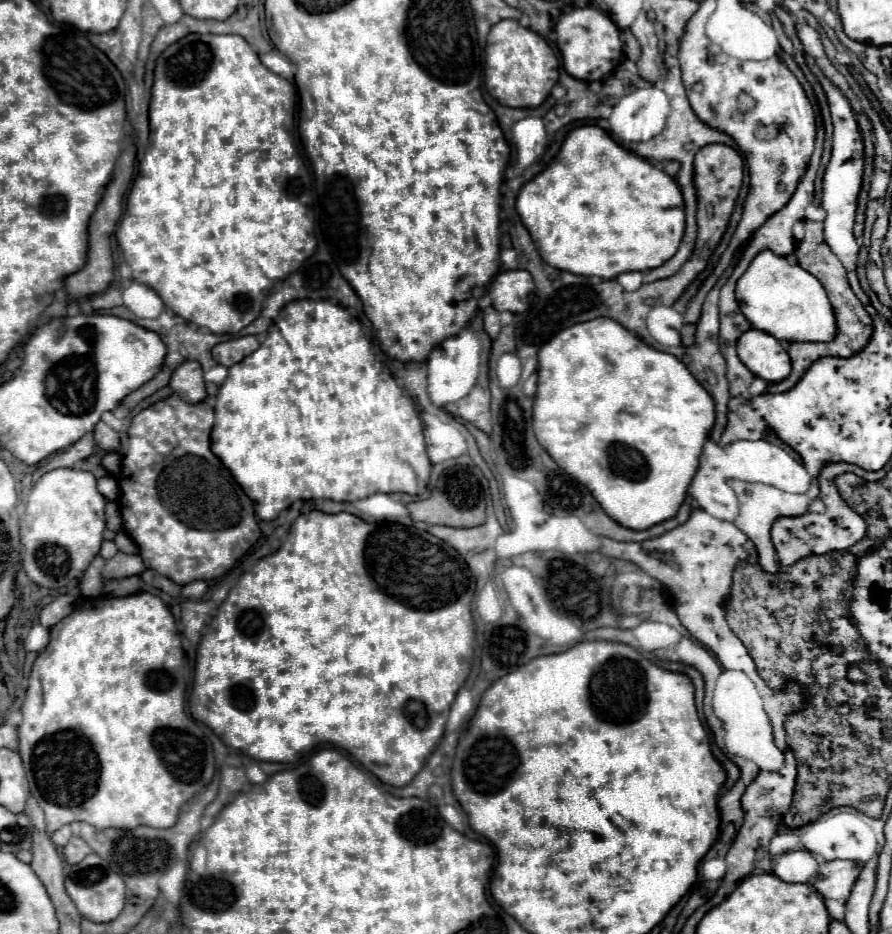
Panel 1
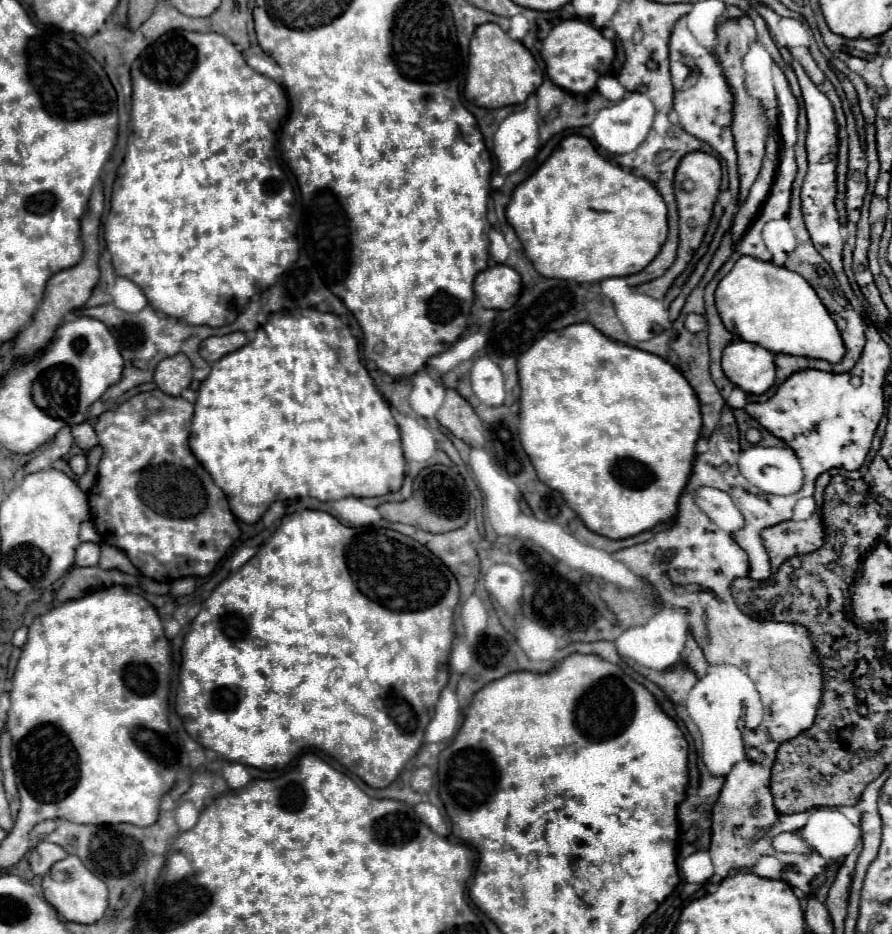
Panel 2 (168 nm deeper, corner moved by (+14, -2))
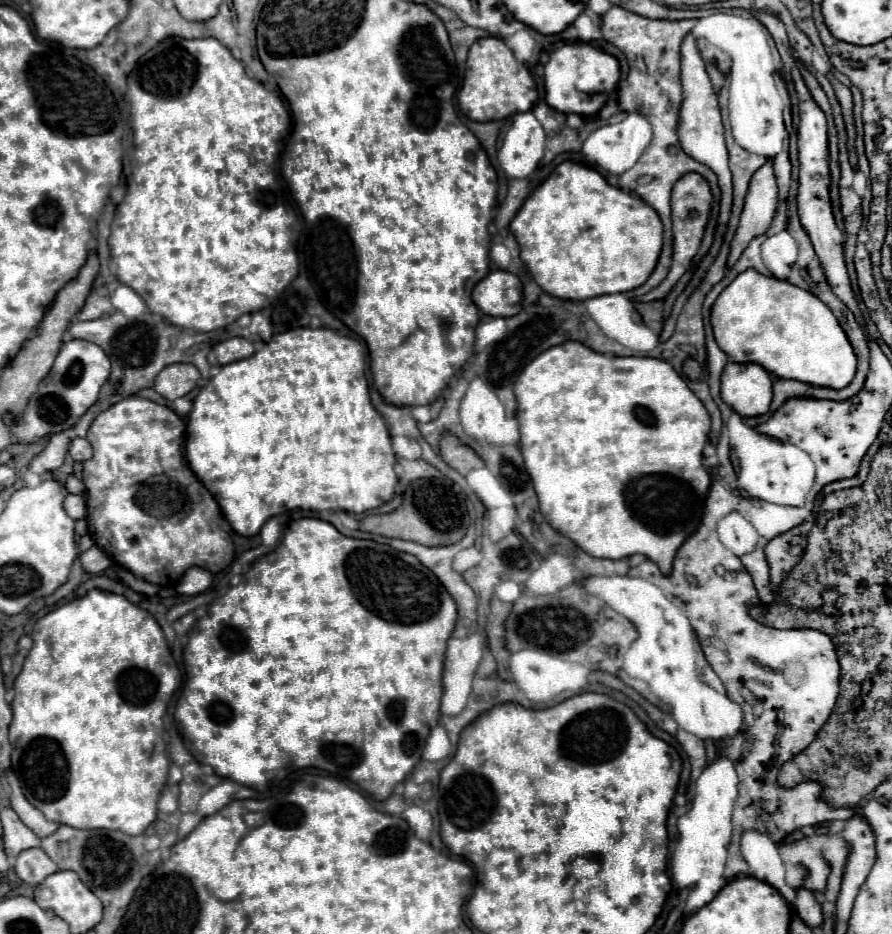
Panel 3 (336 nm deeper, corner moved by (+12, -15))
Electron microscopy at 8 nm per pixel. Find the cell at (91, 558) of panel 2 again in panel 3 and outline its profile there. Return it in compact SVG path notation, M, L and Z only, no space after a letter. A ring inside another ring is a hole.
M92 546L92 548L88 548L86 552L82 552L80 562L82 562L82 568L84 568L88 574L102 574L102 572L108 570L110 564L112 564L112 560L110 560L98 546Z

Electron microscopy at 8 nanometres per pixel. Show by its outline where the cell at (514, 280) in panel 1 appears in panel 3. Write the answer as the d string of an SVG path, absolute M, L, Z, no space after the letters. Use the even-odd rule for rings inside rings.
M494 270L474 286L472 300L488 316L514 316L522 310L520 278L508 270Z

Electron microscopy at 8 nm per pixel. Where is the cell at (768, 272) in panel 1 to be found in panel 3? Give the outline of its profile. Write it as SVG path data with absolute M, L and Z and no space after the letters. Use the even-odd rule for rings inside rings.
M756 270L738 274L716 298L710 314L714 340L738 364L760 364L776 378L822 388L846 388L856 374L856 354L830 308L812 292Z

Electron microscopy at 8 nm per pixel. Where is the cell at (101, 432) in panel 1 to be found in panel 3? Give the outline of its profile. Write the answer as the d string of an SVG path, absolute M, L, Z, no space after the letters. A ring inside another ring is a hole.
M74 438L70 442L70 448L68 448L68 454L72 456L72 460L78 460L78 462L84 462L92 456L92 446L88 444L86 438Z

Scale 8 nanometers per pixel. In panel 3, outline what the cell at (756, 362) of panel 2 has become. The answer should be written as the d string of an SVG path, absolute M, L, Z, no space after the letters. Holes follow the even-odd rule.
M728 362L722 372L722 400L740 416L766 414L772 402L772 378L758 364Z

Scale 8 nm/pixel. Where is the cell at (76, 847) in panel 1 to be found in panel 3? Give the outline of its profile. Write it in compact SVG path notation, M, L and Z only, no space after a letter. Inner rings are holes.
M28 848L22 850L14 860L16 876L26 884L40 884L46 876L54 874L58 866L46 856L42 848Z

